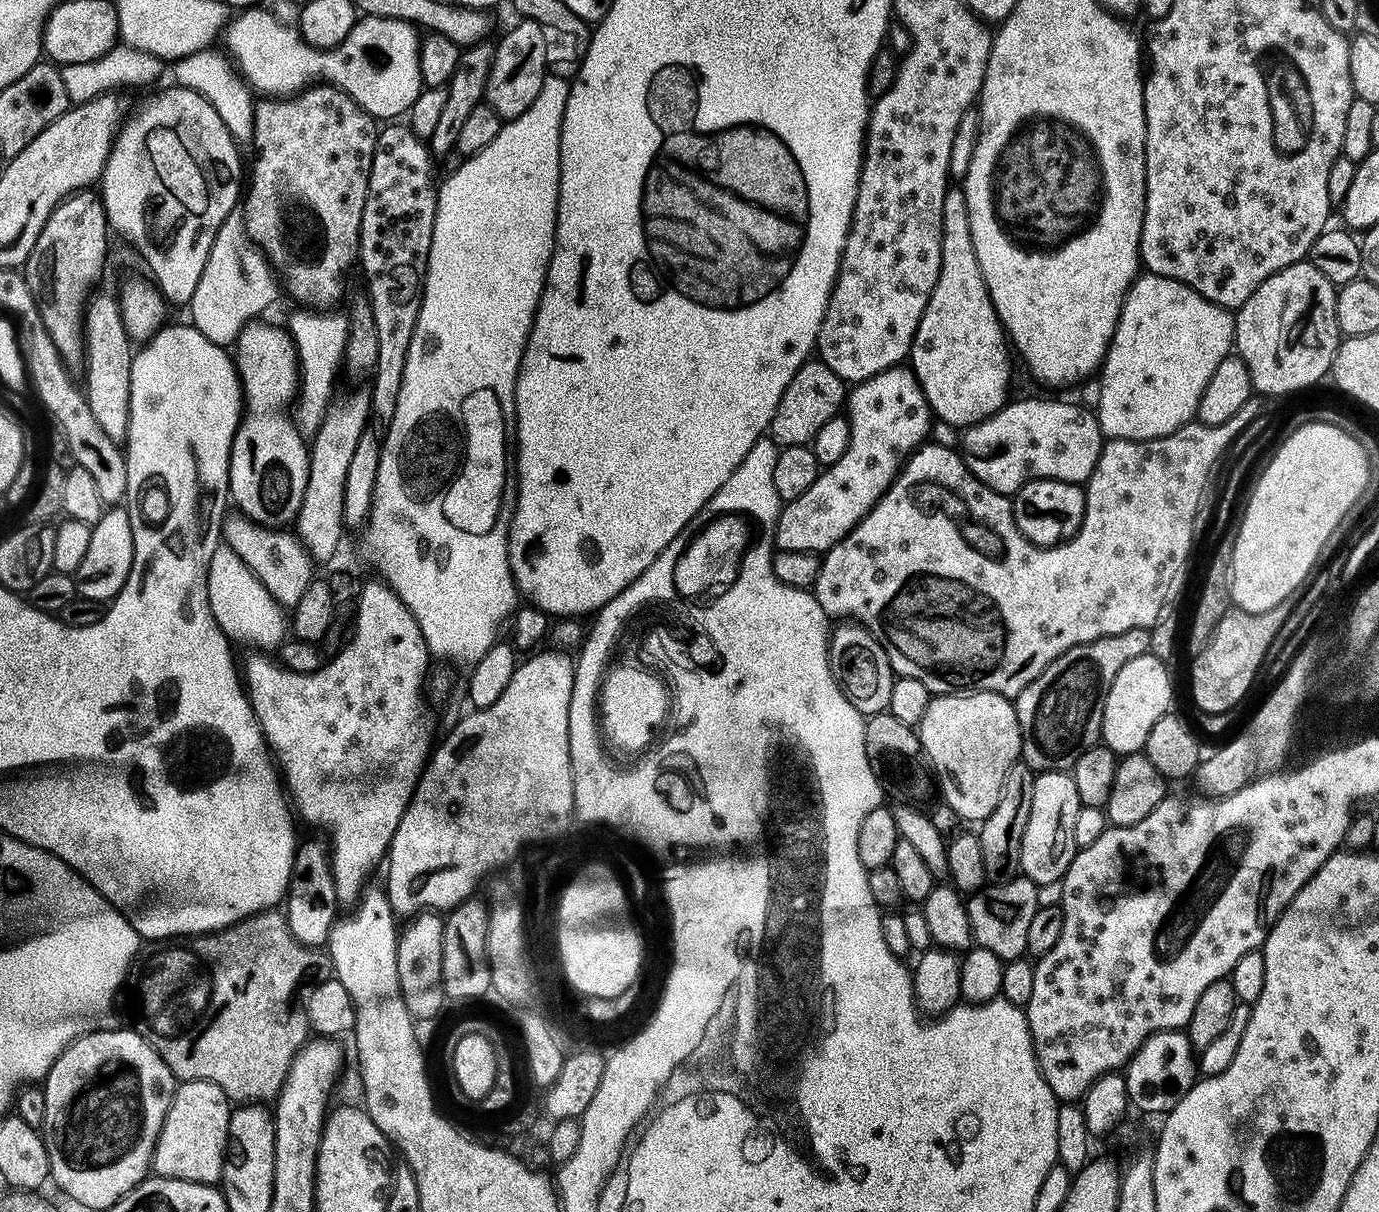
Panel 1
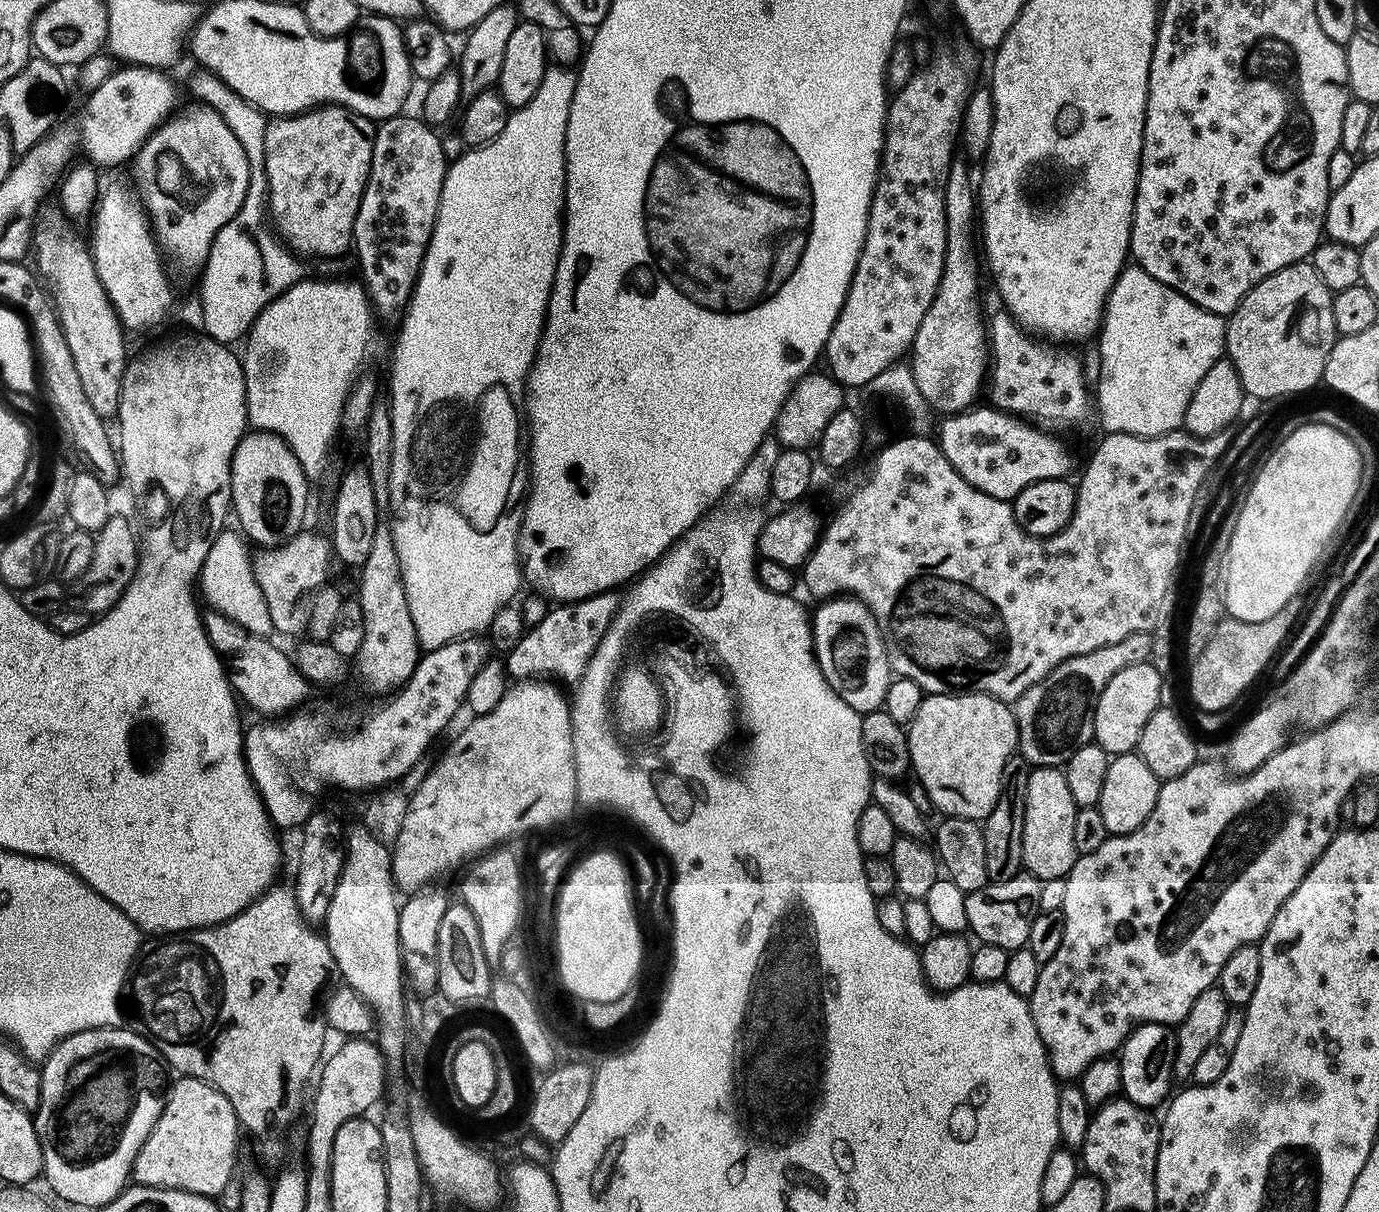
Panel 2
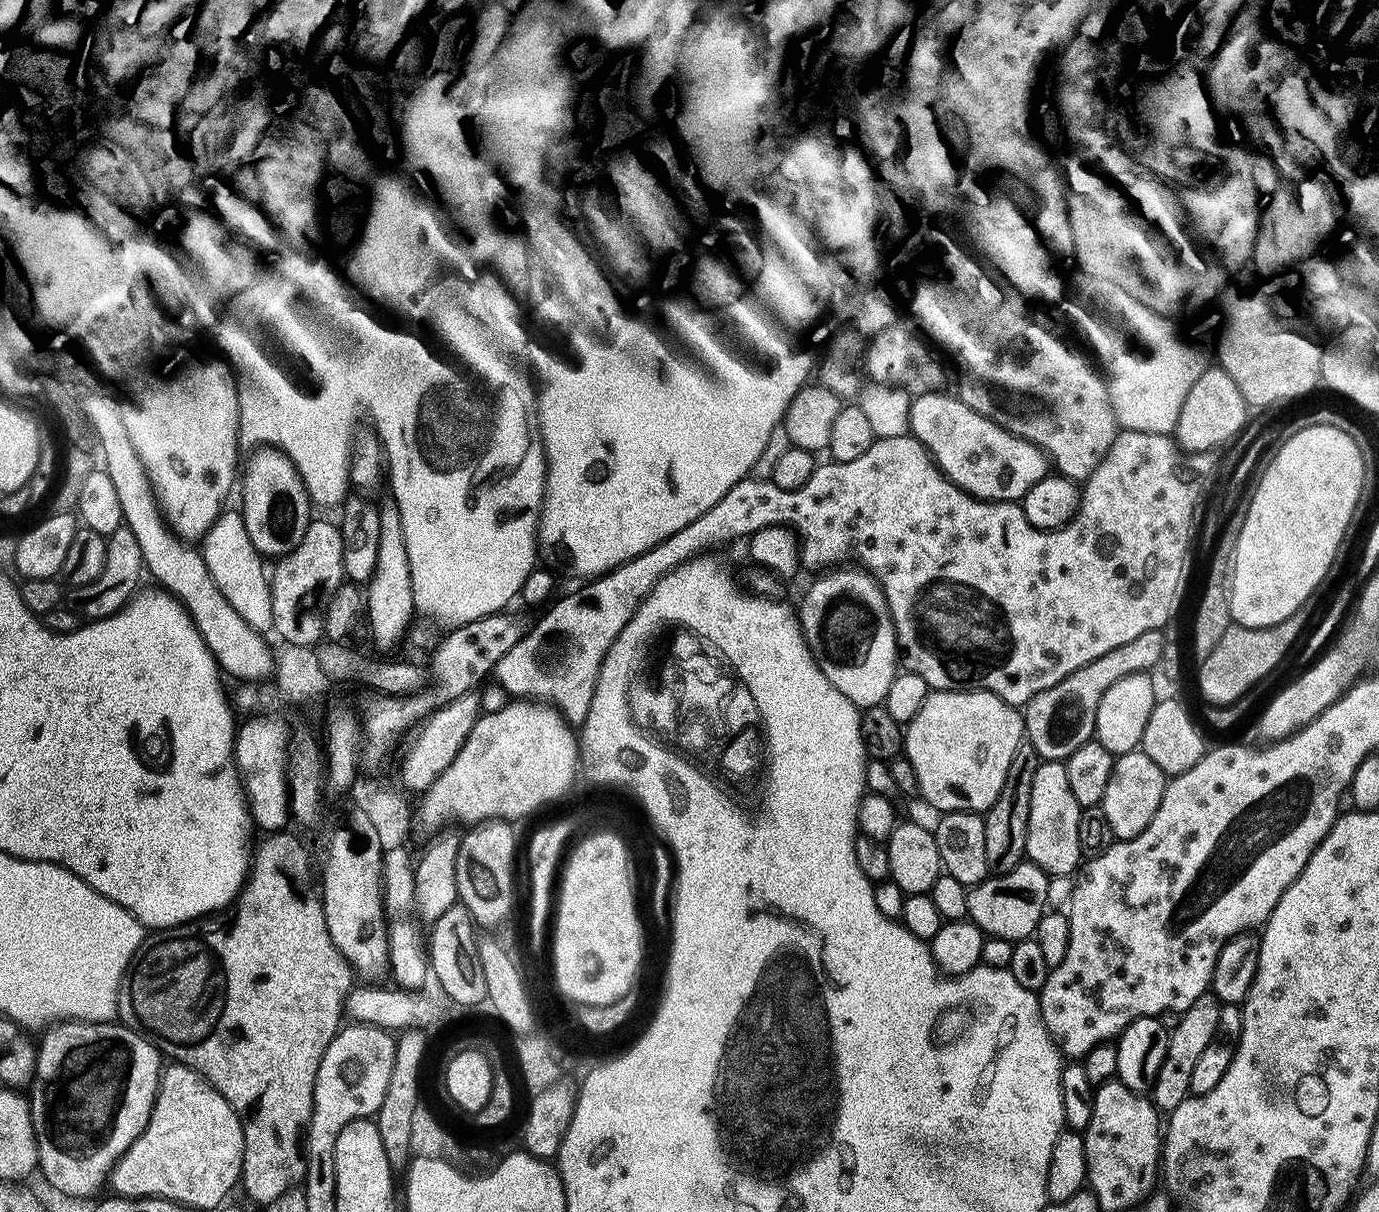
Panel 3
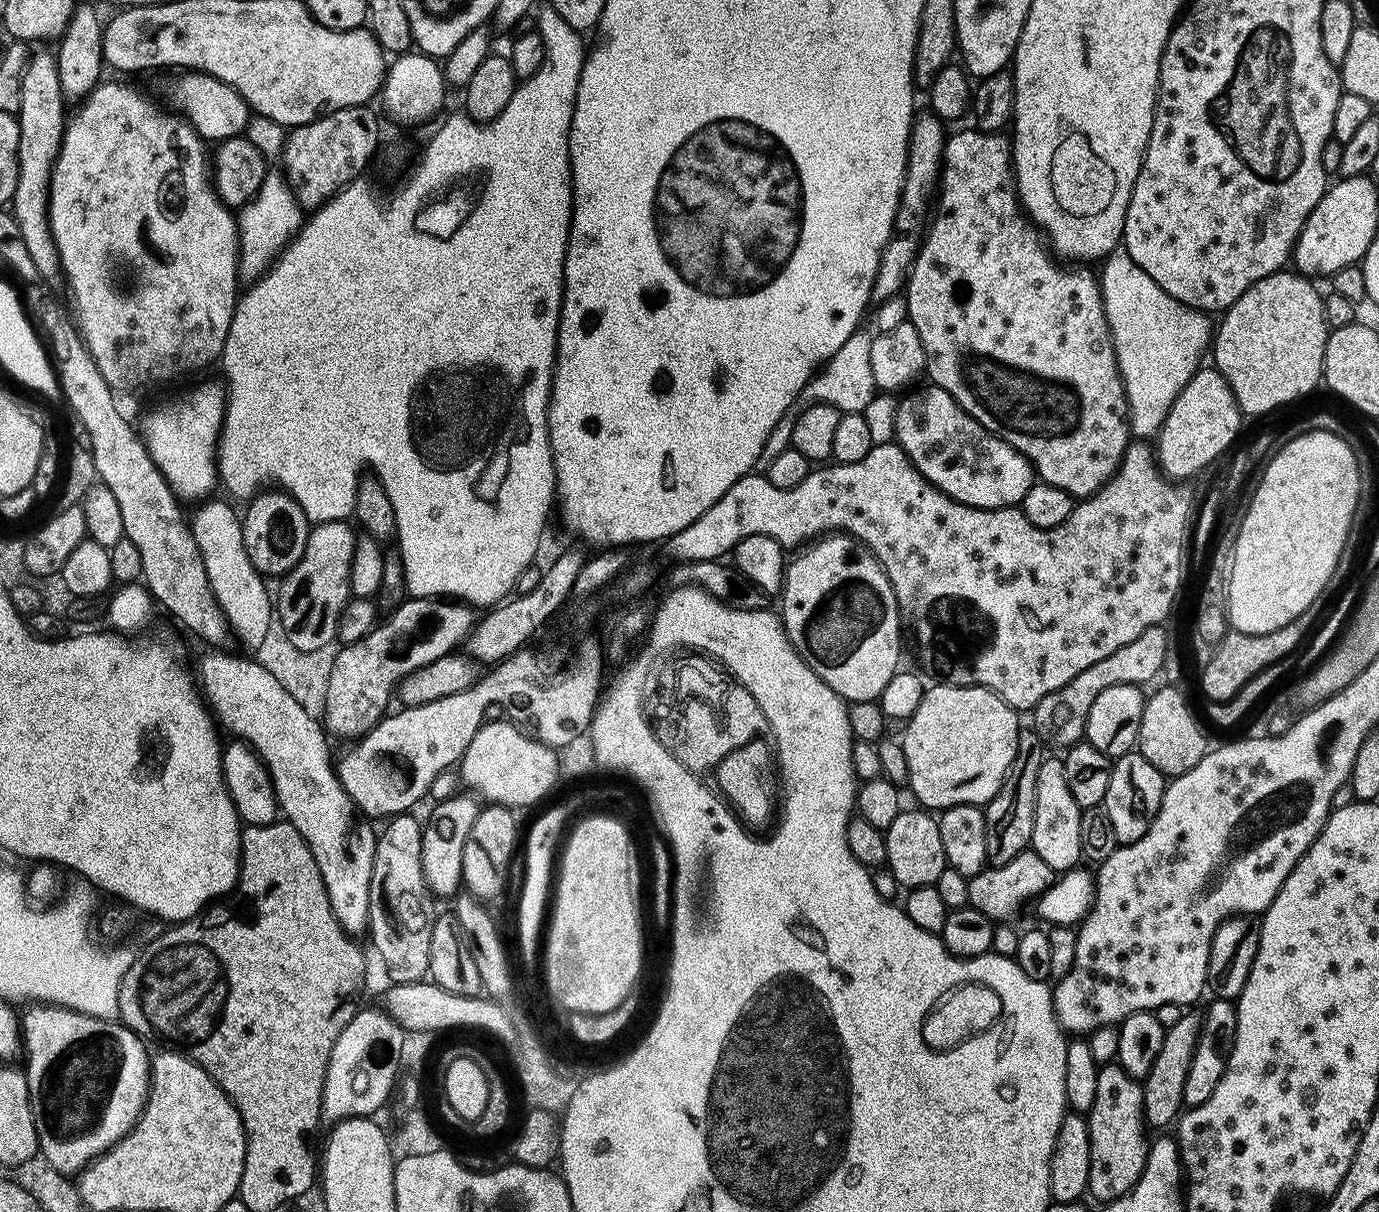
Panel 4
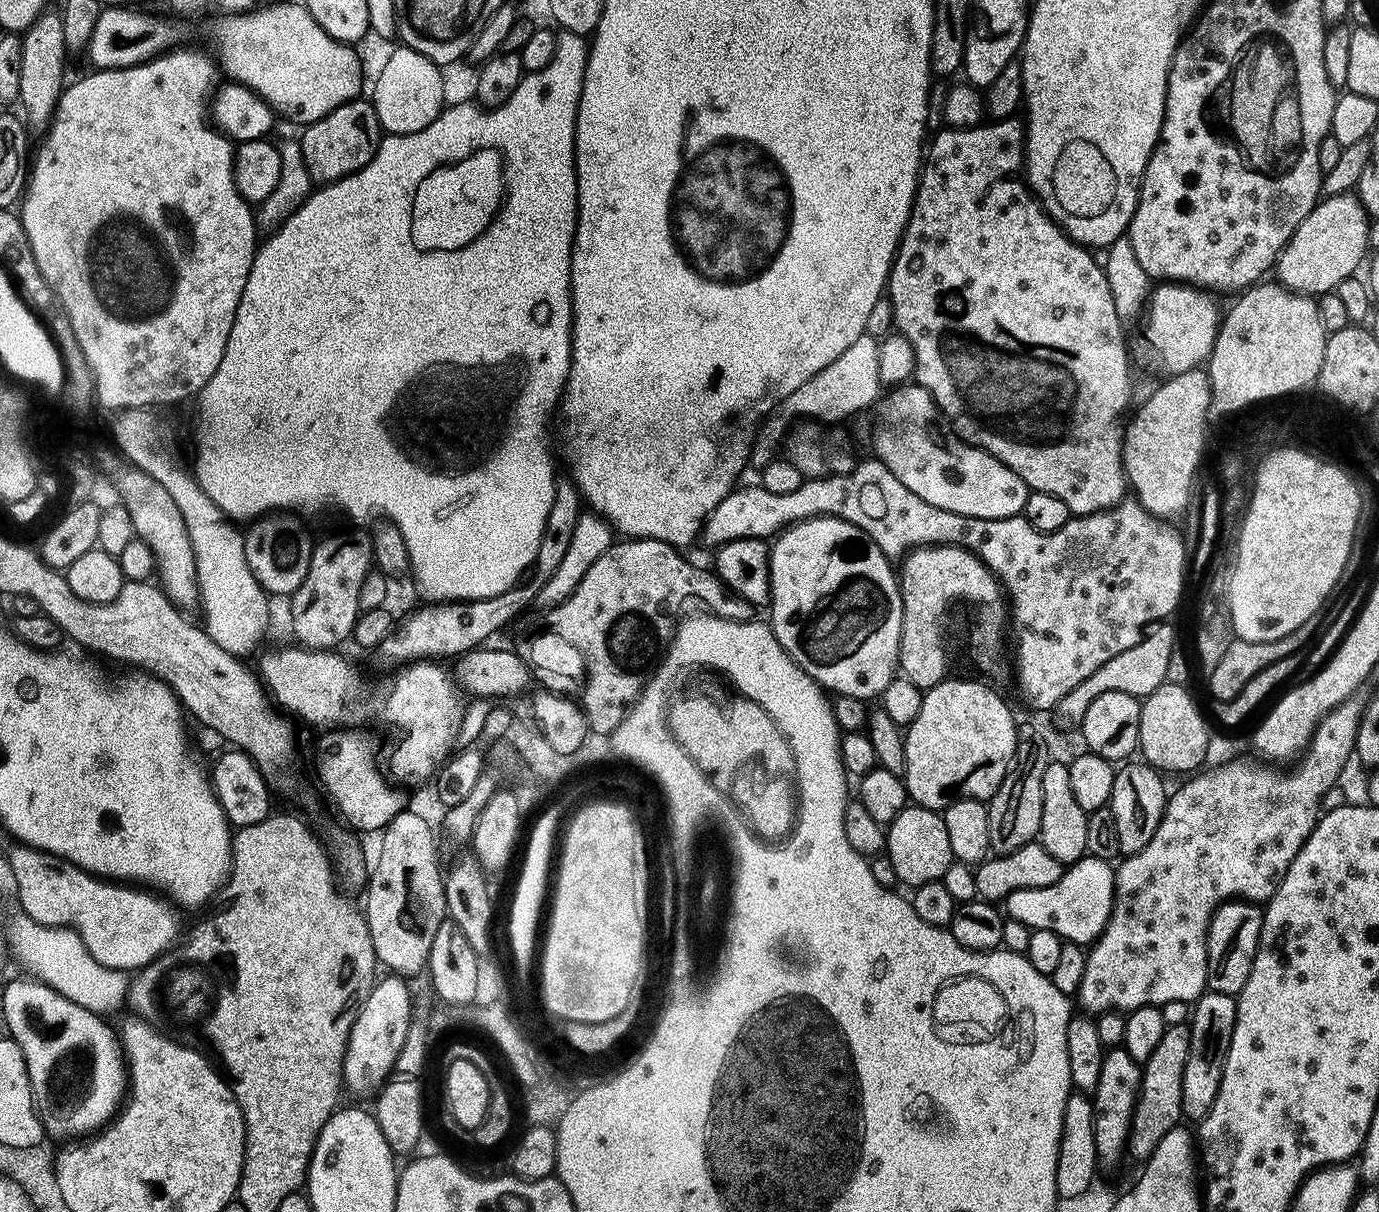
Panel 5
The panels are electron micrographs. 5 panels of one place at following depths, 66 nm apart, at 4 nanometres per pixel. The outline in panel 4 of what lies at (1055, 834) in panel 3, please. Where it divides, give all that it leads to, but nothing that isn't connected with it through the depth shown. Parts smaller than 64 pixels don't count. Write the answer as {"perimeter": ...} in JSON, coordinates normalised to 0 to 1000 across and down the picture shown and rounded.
{"perimeter":[[[761,623],[756,632],[753,632],[753,652],[750,662],[750,685],[747,700],[753,705],[753,708],[759,710],[759,715],[761,715],[764,720],[773,720],[784,712],[784,669],[782,662],[779,662],[779,655],[776,655],[775,647],[773,646],[771,626],[768,623]]]}

